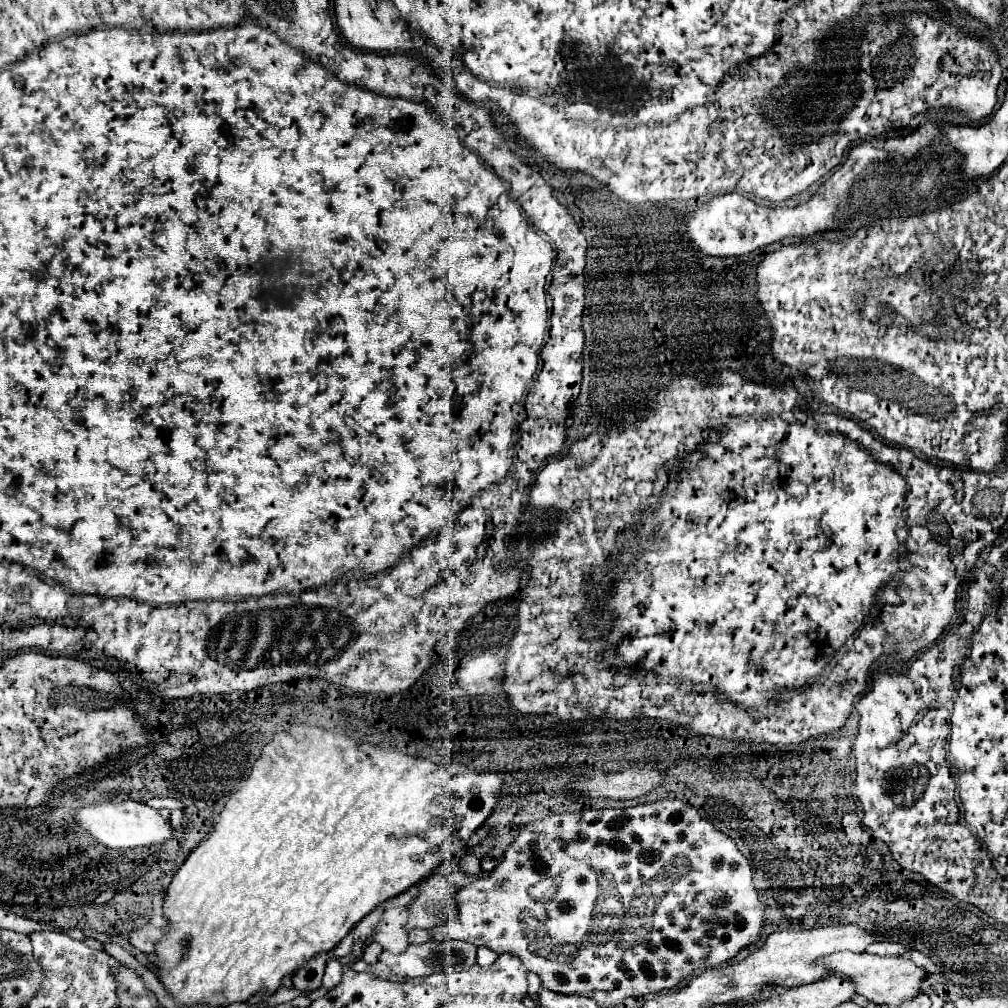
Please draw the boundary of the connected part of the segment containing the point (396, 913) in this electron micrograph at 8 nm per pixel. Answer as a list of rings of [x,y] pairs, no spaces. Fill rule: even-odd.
[[[388,907],[384,911],[382,921],[374,927],[372,941],[380,943],[386,951],[404,953],[404,949],[410,945],[406,929],[408,915],[410,915],[408,907]]]

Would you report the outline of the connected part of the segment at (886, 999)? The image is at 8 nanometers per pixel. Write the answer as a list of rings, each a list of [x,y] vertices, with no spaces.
[[[840,951],[832,957],[826,957],[824,963],[832,969],[834,975],[850,977],[856,983],[856,991],[878,1005],[900,1005],[920,995],[920,985],[926,981],[928,973],[924,967],[918,967],[912,959],[896,955],[872,955],[872,953],[850,953]]]

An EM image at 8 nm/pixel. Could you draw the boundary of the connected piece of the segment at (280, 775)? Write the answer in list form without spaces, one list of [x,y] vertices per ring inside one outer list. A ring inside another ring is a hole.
[[[292,725],[288,731],[280,731],[274,739],[264,745],[260,759],[252,765],[250,777],[244,785],[232,793],[218,815],[218,823],[208,839],[198,845],[184,861],[184,865],[174,875],[166,897],[164,897],[164,913],[168,917],[168,933],[162,941],[156,943],[156,955],[160,961],[160,981],[172,993],[178,1005],[194,1005],[204,1003],[210,1007],[230,1005],[234,1001],[246,1001],[260,989],[274,993],[282,985],[282,977],[294,973],[308,959],[312,959],[320,951],[330,951],[338,945],[338,941],[366,917],[378,903],[384,903],[408,887],[420,883],[432,871],[436,871],[448,855],[466,849],[472,833],[488,819],[494,811],[498,795],[502,791],[502,777],[494,771],[474,771],[464,763],[456,765],[438,765],[422,757],[412,757],[400,751],[384,751],[372,743],[362,743],[350,739],[344,733],[316,727],[316,725]]]

